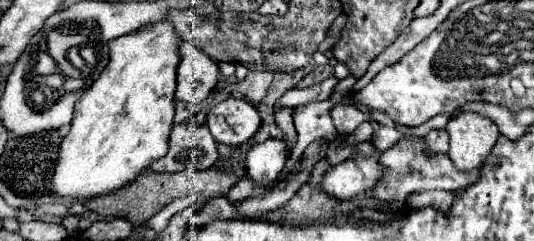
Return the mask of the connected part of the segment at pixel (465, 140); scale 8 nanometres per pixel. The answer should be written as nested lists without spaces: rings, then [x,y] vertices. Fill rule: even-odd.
[[[461,113],[445,129],[451,145],[449,157],[459,171],[479,169],[499,139],[497,125],[477,113]]]

